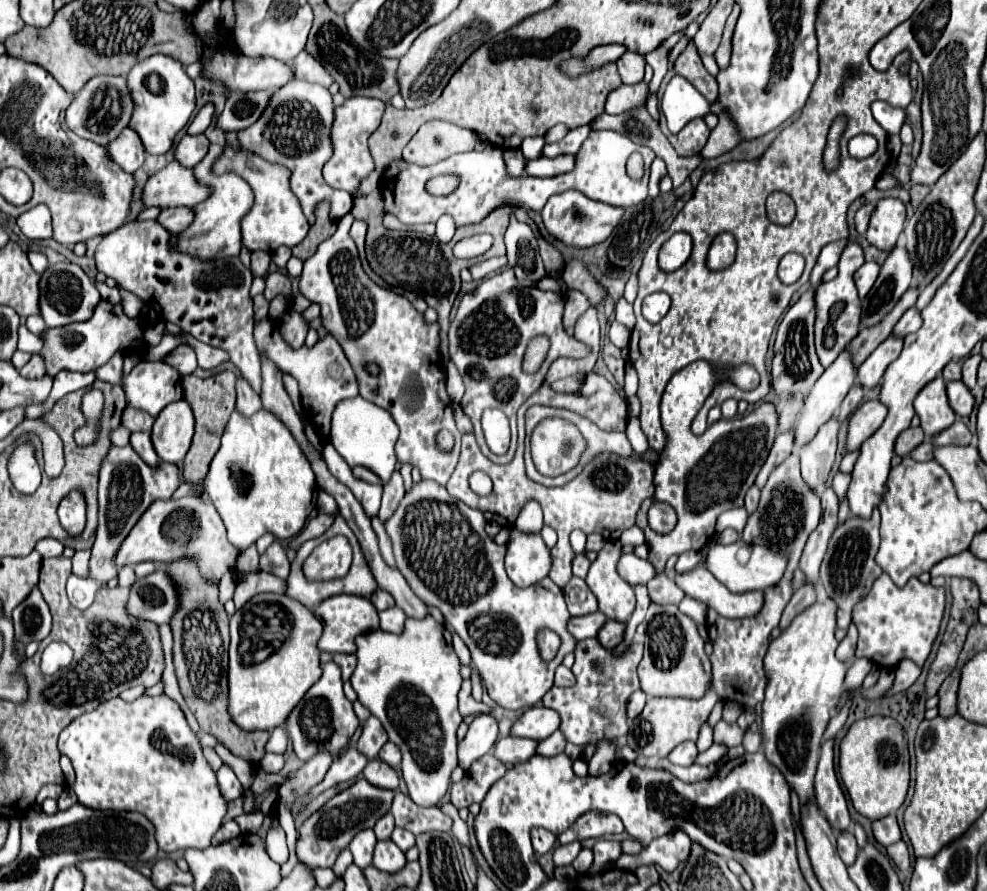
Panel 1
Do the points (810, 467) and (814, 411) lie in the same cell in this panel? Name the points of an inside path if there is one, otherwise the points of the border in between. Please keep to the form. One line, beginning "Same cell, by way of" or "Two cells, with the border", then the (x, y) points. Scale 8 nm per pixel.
Two cells, with the border (797, 451), (806, 442), (809, 442), (810, 438), (814, 437), (814, 434), (817, 434), (821, 425), (824, 425), (837, 413)

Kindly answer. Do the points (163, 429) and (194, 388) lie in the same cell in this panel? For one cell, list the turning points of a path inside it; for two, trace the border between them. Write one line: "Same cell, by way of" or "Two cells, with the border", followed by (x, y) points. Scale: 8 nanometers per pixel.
Two cells, with the border (182, 463), (185, 455), (189, 452), (194, 435), (193, 412), (189, 403), (184, 398)

